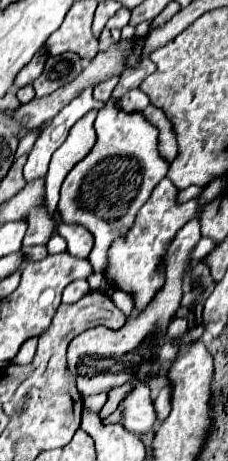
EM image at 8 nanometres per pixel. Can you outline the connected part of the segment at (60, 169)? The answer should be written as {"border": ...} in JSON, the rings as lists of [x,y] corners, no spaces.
{"border":[[[90,109],[76,125],[70,129],[68,139],[56,149],[50,161],[50,169],[44,179],[44,209],[48,215],[54,213],[58,199],[60,199],[60,185],[62,179],[68,175],[70,167],[78,163],[78,159],[84,159],[94,145],[94,119],[98,109]]]}

